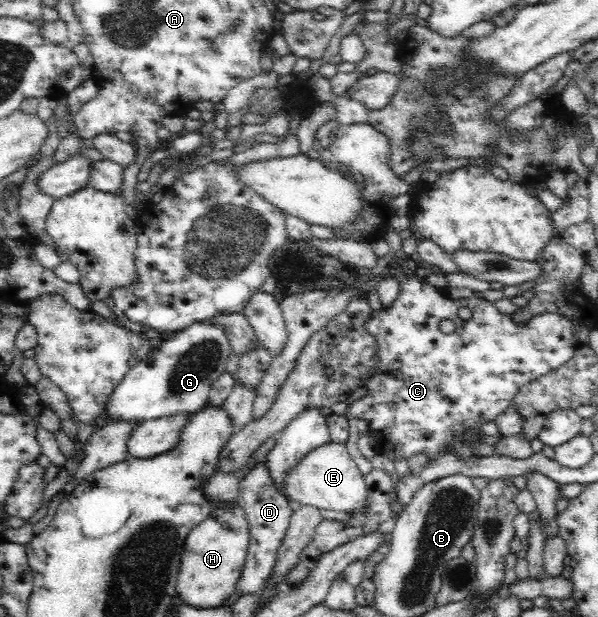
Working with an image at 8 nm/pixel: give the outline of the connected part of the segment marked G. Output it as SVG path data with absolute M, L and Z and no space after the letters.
M195 321L189 327L183 327L181 331L175 331L175 335L169 339L161 340L157 348L153 348L146 361L139 361L130 367L121 383L112 391L108 399L105 415L109 414L111 421L127 420L128 422L142 423L145 419L159 419L165 415L175 415L181 411L196 413L205 405L212 383L225 373L225 361L229 359L232 347L225 330L208 323Z

